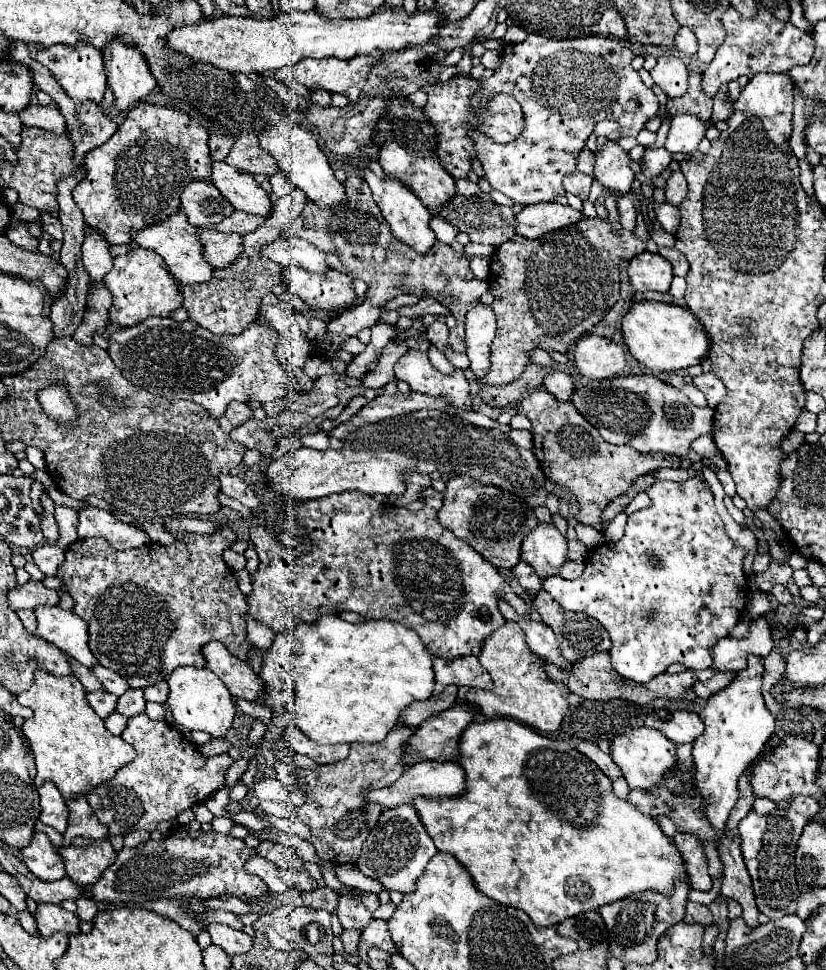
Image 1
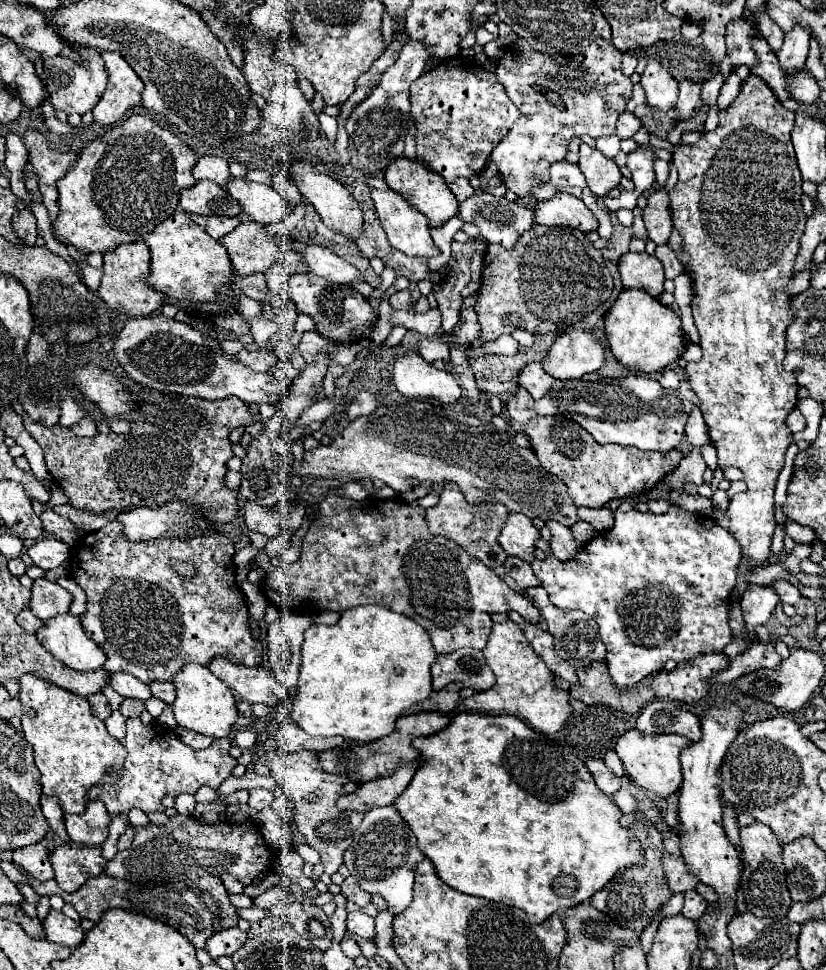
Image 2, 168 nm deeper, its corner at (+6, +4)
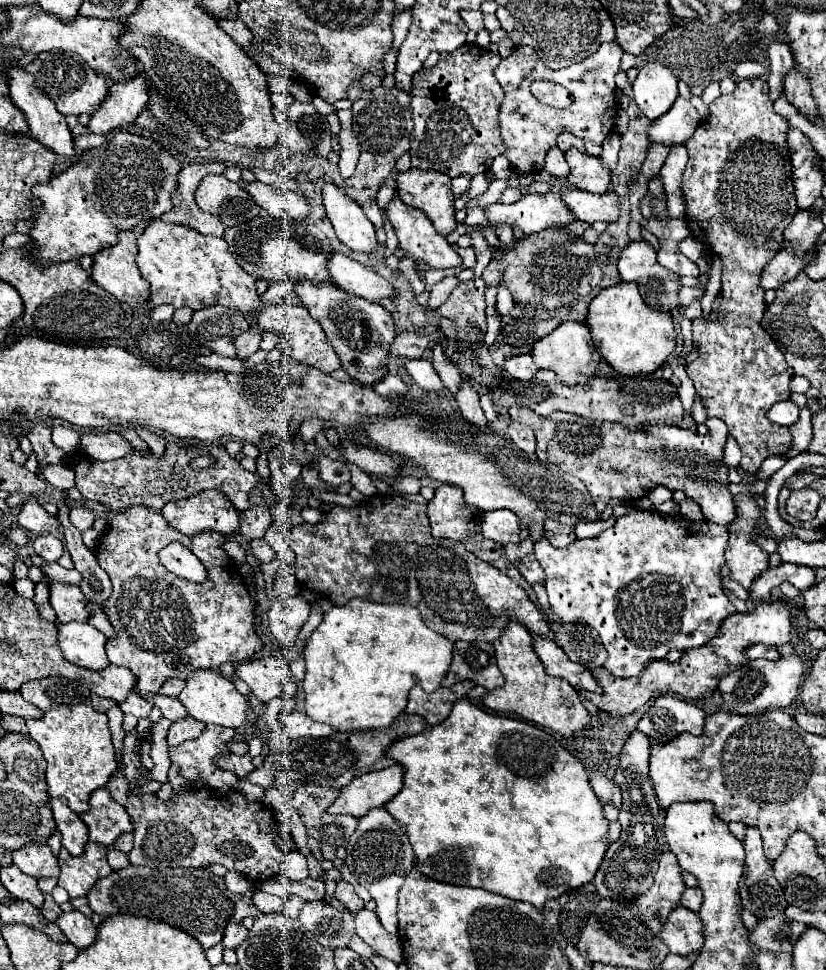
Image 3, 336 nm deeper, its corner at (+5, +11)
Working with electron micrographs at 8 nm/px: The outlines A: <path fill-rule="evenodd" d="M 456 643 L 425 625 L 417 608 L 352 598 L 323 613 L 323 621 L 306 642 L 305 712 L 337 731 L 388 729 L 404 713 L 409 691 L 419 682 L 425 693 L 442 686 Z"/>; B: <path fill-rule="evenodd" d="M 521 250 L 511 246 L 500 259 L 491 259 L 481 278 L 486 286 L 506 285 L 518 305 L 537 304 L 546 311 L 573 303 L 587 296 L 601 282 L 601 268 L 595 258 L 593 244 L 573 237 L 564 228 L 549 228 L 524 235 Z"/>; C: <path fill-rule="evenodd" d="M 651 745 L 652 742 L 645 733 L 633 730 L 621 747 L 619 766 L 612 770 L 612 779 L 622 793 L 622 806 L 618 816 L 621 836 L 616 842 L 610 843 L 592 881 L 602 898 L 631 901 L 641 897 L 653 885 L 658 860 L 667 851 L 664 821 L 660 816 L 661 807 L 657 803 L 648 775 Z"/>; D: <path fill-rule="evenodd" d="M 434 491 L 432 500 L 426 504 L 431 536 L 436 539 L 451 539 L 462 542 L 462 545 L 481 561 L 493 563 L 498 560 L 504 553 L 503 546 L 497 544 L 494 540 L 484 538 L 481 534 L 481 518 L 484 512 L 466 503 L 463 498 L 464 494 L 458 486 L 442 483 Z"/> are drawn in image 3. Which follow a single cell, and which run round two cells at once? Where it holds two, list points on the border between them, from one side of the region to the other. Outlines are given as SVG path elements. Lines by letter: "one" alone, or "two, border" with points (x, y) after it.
A: one
B: one
C: one
D: one

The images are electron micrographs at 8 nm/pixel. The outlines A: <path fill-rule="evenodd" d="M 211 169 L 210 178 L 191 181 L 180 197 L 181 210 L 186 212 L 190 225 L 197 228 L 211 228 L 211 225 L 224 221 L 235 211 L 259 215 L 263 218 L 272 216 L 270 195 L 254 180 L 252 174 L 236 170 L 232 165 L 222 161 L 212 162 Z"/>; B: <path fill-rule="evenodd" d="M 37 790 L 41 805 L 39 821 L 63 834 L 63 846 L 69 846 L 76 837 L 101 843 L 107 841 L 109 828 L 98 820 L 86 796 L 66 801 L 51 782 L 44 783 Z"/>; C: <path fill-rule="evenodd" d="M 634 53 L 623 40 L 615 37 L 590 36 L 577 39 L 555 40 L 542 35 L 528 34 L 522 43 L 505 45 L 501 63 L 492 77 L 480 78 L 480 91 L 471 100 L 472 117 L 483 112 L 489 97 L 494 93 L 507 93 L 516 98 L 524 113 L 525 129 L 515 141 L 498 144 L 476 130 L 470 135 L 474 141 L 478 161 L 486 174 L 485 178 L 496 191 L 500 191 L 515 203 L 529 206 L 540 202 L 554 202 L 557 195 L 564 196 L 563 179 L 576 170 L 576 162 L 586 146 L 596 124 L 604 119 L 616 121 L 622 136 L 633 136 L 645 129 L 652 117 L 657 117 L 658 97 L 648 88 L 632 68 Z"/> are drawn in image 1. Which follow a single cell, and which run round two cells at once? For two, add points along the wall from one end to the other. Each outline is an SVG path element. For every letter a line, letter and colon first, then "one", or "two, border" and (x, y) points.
A: two, border (210, 178), (209, 180), (217, 190), (236, 210)
B: two, border (66, 801), (65, 805), (68, 810), (68, 816), (63, 834)
C: one

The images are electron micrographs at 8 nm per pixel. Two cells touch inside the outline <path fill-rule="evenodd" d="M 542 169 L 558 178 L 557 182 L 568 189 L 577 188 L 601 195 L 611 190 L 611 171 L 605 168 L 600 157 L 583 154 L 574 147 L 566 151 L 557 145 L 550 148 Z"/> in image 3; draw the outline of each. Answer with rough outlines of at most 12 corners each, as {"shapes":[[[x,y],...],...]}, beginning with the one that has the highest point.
{"shapes":[[[550,148],[542,169],[563,183],[570,171],[564,151]],[[569,148],[565,188],[605,194],[611,171],[600,157]]]}

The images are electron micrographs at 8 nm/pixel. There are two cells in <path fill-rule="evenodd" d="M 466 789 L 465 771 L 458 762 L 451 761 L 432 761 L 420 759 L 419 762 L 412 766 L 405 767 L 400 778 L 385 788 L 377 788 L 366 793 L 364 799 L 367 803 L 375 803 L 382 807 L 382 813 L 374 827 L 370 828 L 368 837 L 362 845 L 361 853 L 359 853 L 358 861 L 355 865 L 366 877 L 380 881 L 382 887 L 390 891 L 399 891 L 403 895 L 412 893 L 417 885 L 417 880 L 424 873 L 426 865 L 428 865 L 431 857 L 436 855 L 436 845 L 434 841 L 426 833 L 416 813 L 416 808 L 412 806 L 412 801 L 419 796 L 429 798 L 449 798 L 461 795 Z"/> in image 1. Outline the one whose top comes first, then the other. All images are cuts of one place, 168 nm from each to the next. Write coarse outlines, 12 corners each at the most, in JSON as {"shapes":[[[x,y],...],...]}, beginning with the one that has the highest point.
{"shapes":[[[420,759],[385,788],[366,793],[383,810],[419,796],[449,798],[466,789],[458,762]],[[416,808],[382,810],[355,865],[406,895],[436,852]]]}

